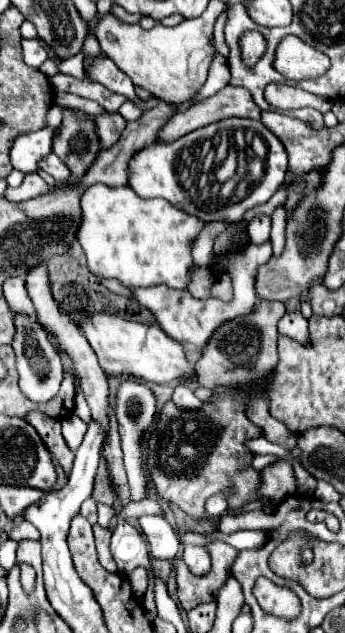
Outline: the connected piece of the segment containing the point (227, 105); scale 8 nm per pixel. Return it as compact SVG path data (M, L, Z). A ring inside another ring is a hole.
M224 86L220 92L216 92L210 98L204 98L202 102L194 102L186 106L182 112L176 114L158 134L158 138L172 142L200 126L240 116L240 118L254 118L258 120L262 110L256 106L252 100L252 94L244 88L234 88L234 86Z

